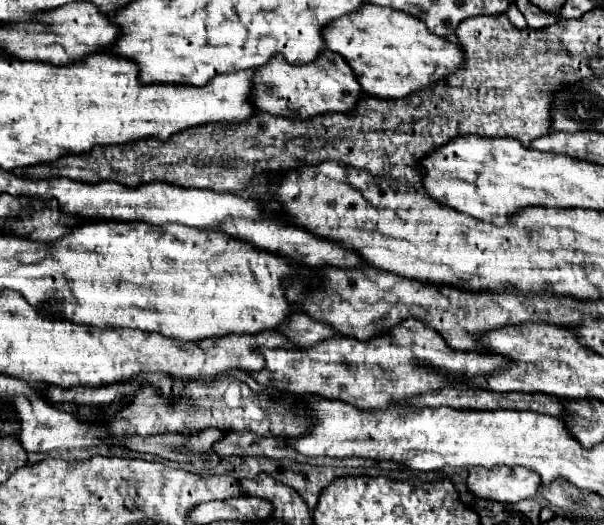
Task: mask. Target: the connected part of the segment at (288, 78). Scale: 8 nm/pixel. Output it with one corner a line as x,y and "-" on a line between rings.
325,50
325,54
321,54
321,58
313,62
313,66
289,66
287,62
281,62
281,58
275,58
273,62
269,62
269,66
257,68
253,80
255,106
263,112
287,118
313,118
329,112
347,114
357,108
361,98
365,98
365,92
347,60
331,50

